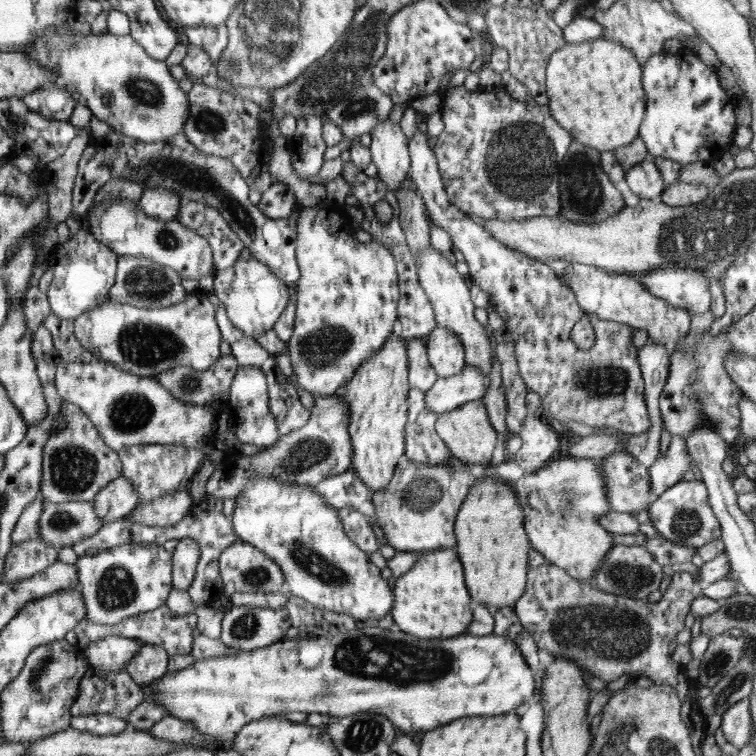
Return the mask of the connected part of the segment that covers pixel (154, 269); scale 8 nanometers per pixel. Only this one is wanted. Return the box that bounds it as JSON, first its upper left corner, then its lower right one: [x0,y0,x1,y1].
[109,256,187,308]

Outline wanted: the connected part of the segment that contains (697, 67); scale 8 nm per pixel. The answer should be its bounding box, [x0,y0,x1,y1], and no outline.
[639,51,742,166]

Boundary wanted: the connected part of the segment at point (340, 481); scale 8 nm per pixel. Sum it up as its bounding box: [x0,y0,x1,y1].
[315,470,378,522]

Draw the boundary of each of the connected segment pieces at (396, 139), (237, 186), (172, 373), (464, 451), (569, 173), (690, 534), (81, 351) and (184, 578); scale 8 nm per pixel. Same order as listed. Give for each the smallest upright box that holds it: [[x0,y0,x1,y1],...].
[[371,120,410,191],[73,133,303,295],[156,355,239,406],[435,399,496,467],[559,139,630,224],[648,481,721,547],[43,312,93,362],[172,538,200,591]]

